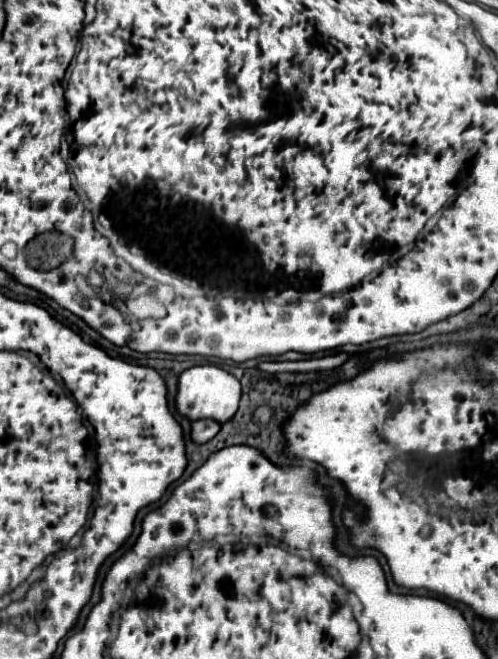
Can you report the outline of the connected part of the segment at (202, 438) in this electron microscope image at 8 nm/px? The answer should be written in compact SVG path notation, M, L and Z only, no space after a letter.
M210 418L196 420L196 422L192 422L192 440L196 444L204 444L204 442L212 440L218 434L218 430L220 430L220 422L216 422L216 420L210 420Z

